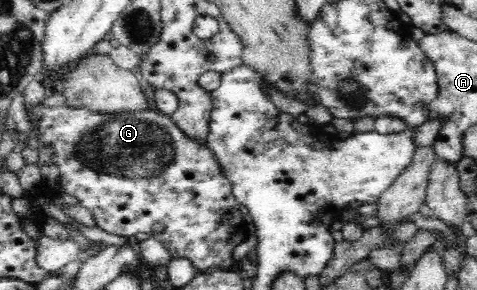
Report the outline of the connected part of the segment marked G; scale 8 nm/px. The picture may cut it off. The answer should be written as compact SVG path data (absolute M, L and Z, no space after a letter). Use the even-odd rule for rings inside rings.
M27 106L27 110L31 112L31 124L35 126L37 122L37 130L39 130L39 138L41 138L41 144L49 142L53 144L55 148L55 156L51 162L57 162L59 170L61 170L61 176L58 182L61 182L62 194L69 194L72 198L77 199L77 202L85 208L88 208L94 215L96 224L101 230L111 232L111 234L117 234L119 236L130 237L137 234L137 232L146 232L151 237L156 238L165 247L165 250L169 251L169 255L173 259L189 259L189 262L193 263L193 267L197 269L197 272L209 271L212 268L220 268L226 271L231 270L235 264L235 260L231 256L232 250L241 242L245 242L250 236L247 222L239 213L240 204L236 201L236 198L232 194L232 184L230 180L221 172L221 167L217 162L216 156L212 153L212 149L207 146L207 143L199 141L197 137L185 136L185 133L177 128L175 121L171 115L159 113L151 109L135 109L133 112L117 112L117 113L99 113L93 112L91 109L85 108L41 108L41 106ZM155 224L163 224L165 226L163 232L155 233L153 226Z

